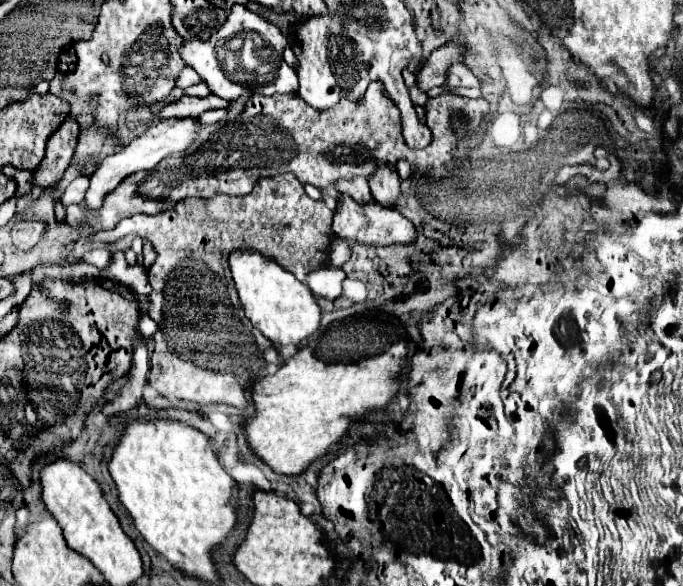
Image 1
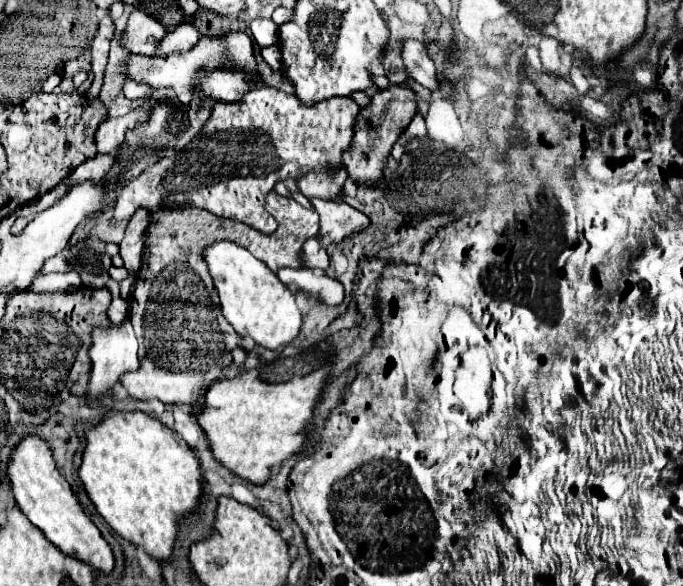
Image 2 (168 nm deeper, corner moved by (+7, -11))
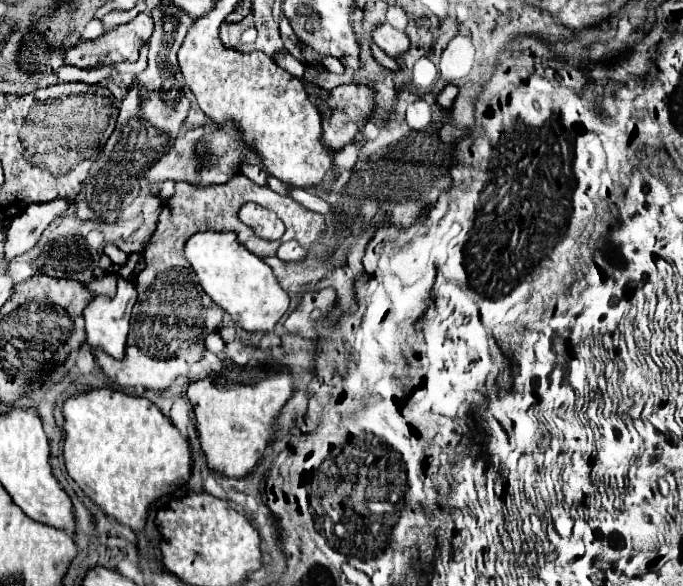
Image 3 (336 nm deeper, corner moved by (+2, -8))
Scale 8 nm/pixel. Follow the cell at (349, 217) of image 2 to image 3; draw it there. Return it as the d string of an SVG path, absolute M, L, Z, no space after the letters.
M290 188L290 196L294 200L298 200L304 208L308 210L314 210L314 212L320 212L320 214L328 214L330 212L330 204L326 200L322 200L320 196L304 190L304 188Z

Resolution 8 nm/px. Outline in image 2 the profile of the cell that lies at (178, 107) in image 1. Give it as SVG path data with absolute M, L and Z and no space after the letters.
M97 155L95 159L85 161L83 165L79 165L77 171L73 171L69 177L63 179L63 183L67 187L73 187L77 183L85 183L85 181L93 181L95 183L95 181L103 179L103 175L111 169L113 161L115 161L113 155Z

